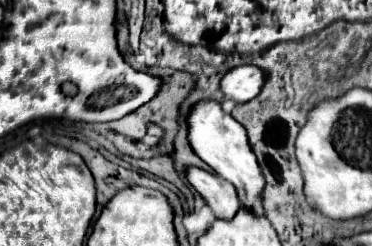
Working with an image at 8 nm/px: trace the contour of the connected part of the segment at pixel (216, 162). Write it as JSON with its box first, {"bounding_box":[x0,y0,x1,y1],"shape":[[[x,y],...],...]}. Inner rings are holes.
{"bounding_box":[186,100,262,208],"shape":[[[202,100],[192,106],[192,110],[186,116],[188,126],[188,142],[194,150],[194,154],[206,162],[212,172],[228,182],[232,182],[240,194],[240,202],[250,208],[260,208],[260,194],[262,194],[262,172],[258,170],[258,162],[254,158],[254,152],[250,150],[250,144],[246,142],[246,132],[242,126],[230,116],[224,114],[218,102],[214,100]]]}

